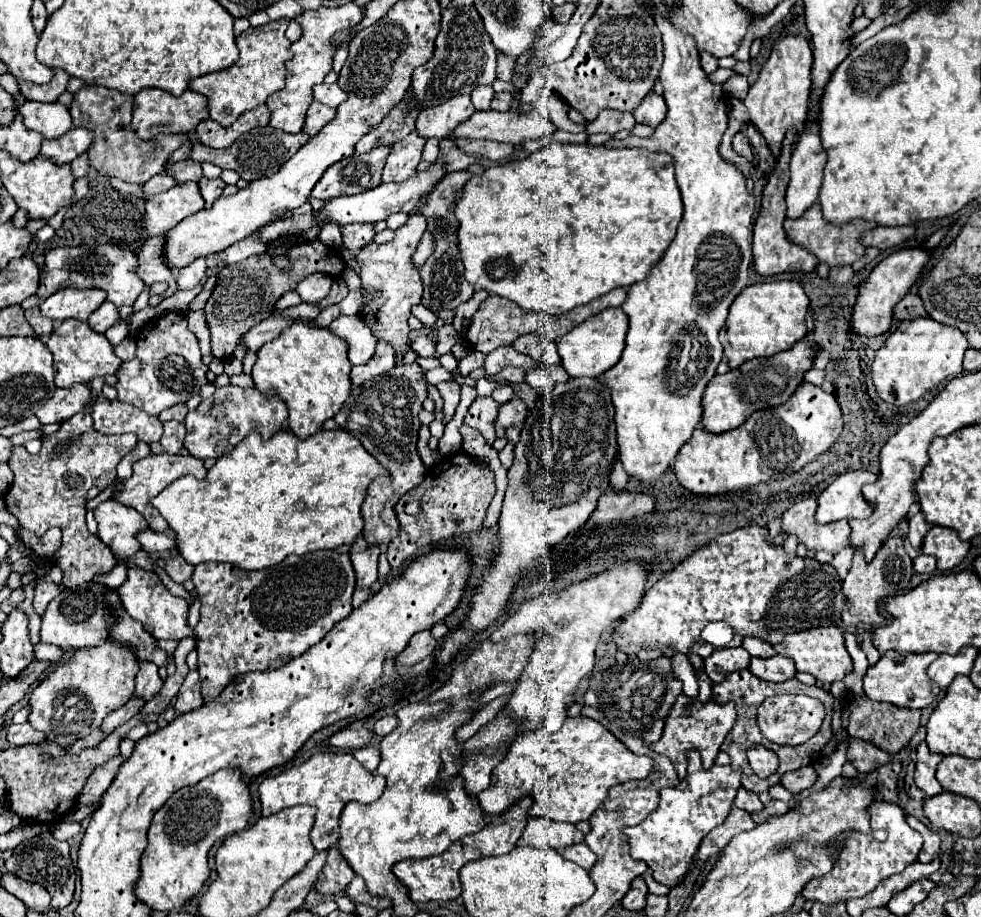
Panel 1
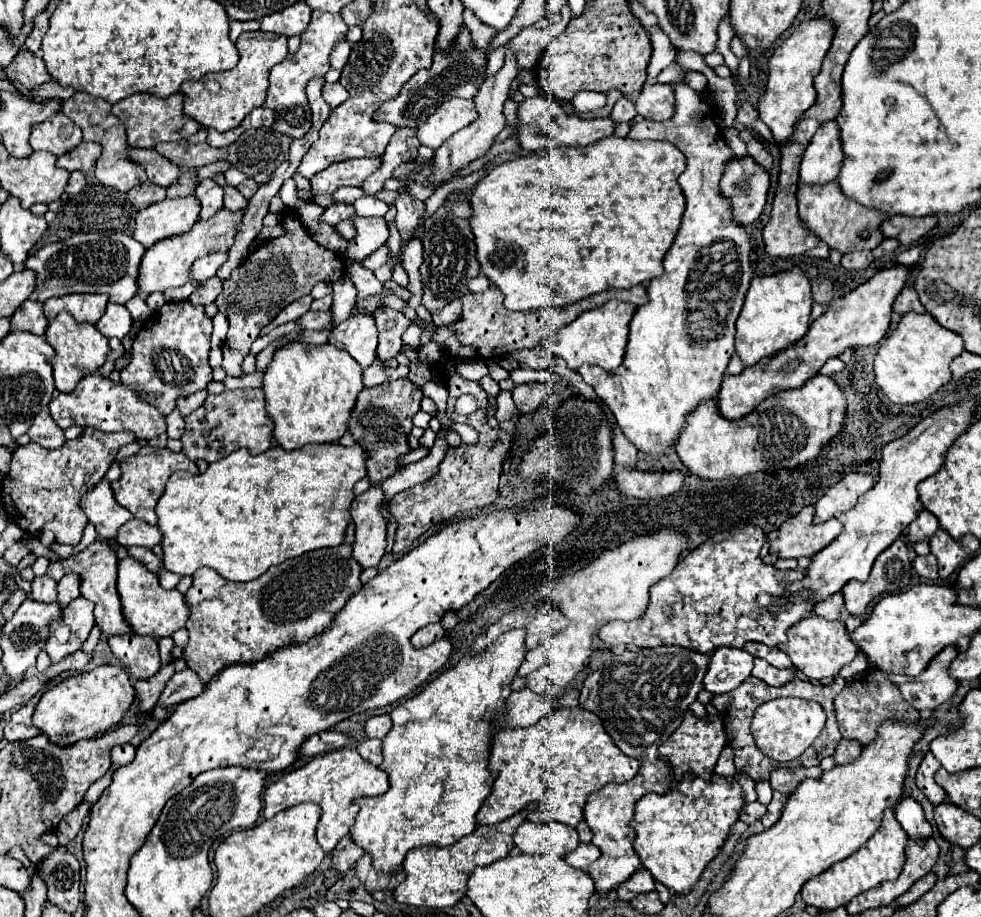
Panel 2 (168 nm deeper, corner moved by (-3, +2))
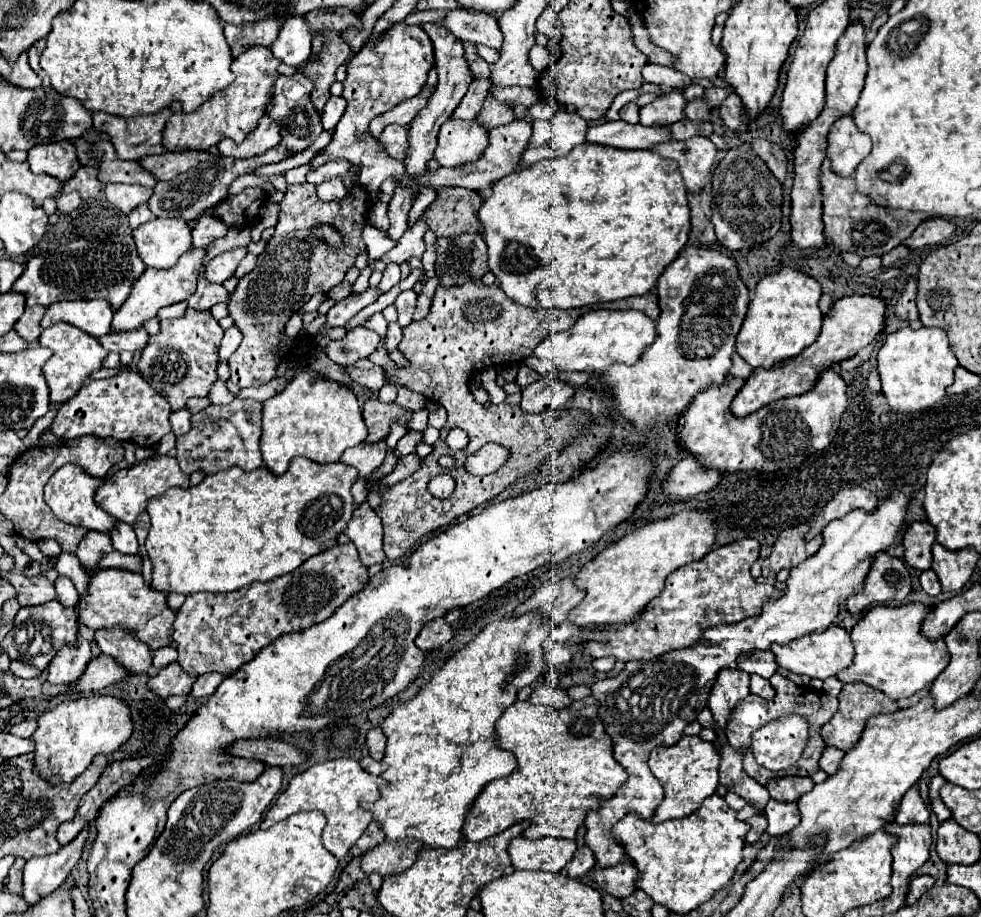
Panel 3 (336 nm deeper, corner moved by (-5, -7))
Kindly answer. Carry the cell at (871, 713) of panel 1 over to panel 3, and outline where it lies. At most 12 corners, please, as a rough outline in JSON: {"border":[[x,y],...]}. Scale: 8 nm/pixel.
{"border":[[846,684],[822,738],[854,748],[868,718],[900,710],[866,684]]}

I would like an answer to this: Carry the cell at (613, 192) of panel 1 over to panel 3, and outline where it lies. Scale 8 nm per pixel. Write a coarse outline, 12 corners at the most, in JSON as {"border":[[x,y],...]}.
{"border":[[588,144],[478,210],[516,304],[642,296],[690,234],[674,160]]}

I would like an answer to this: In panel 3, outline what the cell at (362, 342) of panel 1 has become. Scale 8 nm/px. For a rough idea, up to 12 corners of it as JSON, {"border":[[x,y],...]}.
{"border":[[354,328],[326,346],[328,358],[352,366],[368,358],[380,338],[366,328]]}

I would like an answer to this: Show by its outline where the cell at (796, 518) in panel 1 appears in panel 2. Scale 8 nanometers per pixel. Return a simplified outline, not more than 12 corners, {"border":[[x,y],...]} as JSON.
{"border":[[814,507],[784,521],[770,553],[810,557],[838,537],[842,523],[814,525]]}

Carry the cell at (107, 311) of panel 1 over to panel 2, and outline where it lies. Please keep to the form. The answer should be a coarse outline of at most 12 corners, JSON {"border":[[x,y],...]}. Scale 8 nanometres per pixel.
{"border":[[108,303],[96,323],[104,337],[126,337],[134,319],[124,305]]}

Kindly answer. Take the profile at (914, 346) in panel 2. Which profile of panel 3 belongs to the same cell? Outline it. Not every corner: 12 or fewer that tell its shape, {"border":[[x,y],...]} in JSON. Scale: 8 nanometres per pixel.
{"border":[[904,326],[876,358],[896,412],[938,404],[958,366],[946,332]]}

